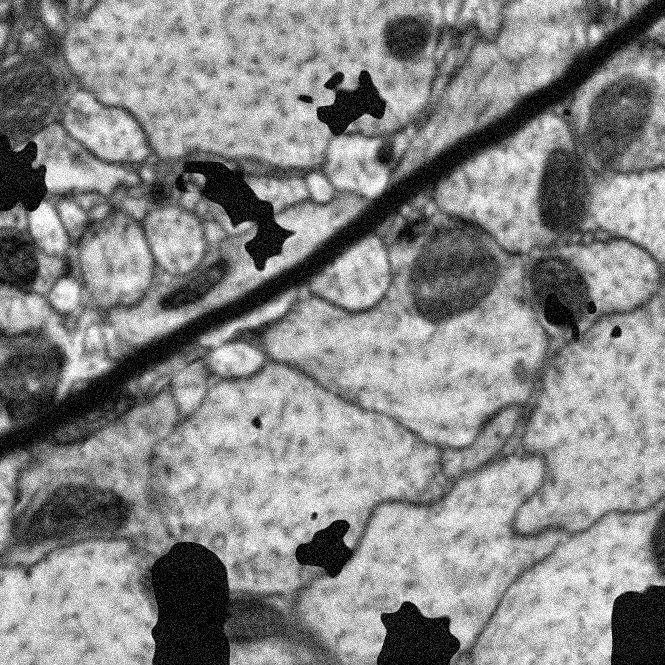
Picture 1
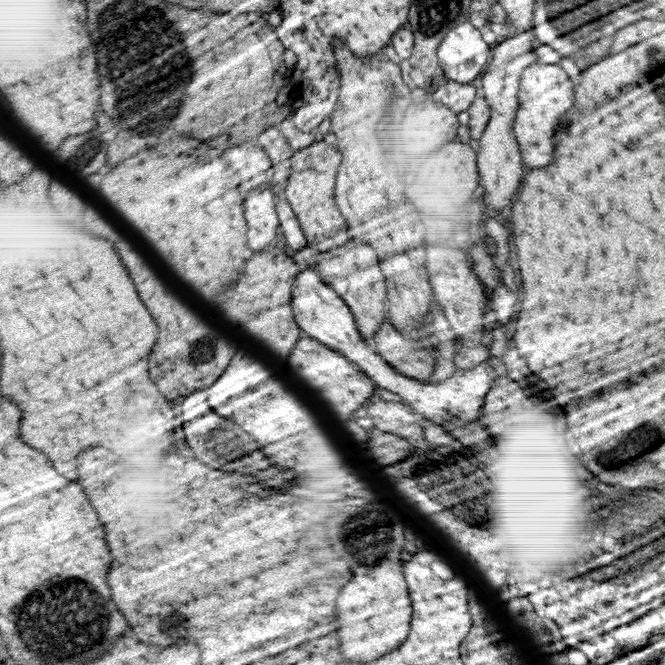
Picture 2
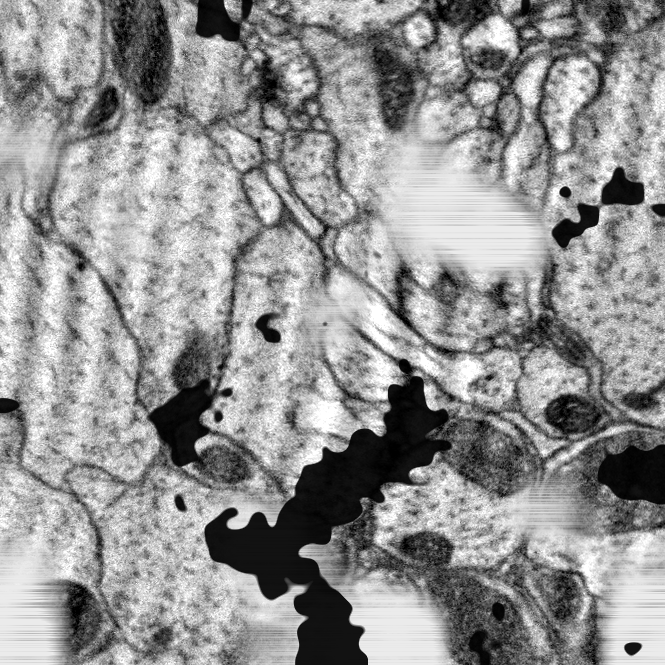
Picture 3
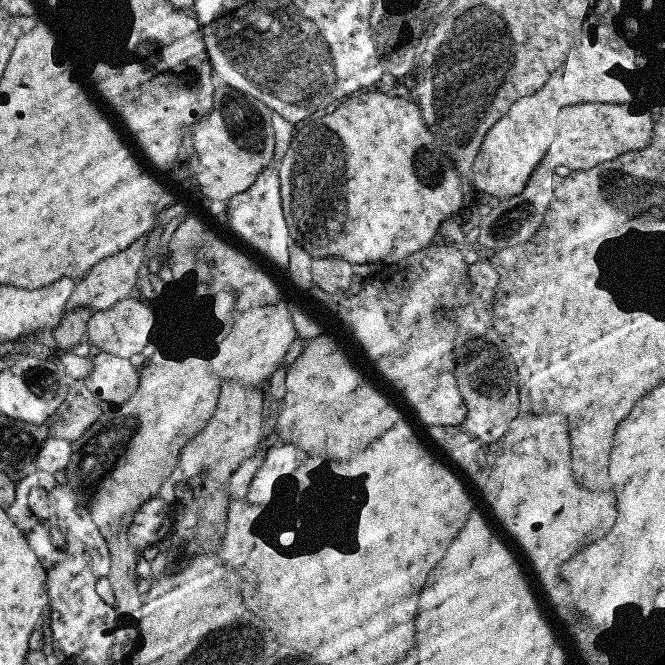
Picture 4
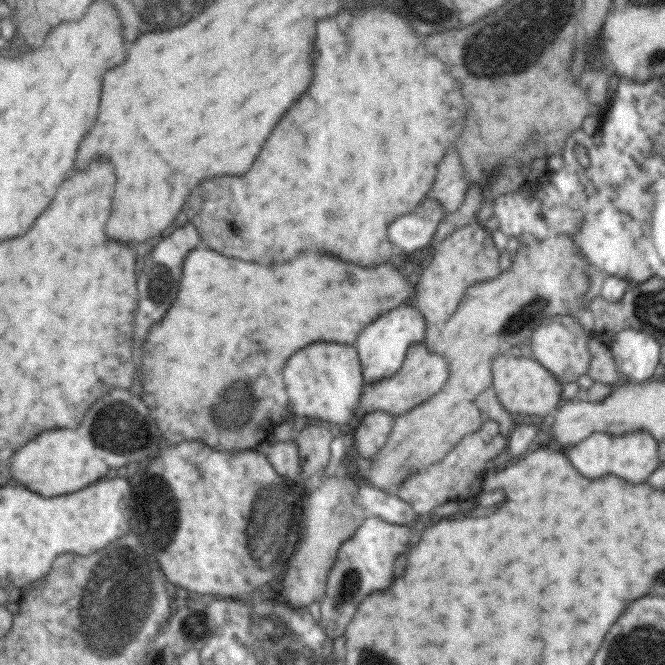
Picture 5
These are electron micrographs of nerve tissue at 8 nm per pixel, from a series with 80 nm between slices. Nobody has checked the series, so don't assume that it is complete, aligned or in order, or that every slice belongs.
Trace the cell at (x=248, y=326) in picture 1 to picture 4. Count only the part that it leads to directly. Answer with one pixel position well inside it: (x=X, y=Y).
(x=255, y=215)

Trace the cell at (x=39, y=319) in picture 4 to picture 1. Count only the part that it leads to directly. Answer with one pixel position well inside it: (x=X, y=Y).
(x=113, y=132)

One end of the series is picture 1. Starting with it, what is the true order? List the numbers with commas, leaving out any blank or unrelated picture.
1, 5, 2, 3, 4

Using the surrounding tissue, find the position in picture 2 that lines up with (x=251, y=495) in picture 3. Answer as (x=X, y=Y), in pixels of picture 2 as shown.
(x=268, y=475)

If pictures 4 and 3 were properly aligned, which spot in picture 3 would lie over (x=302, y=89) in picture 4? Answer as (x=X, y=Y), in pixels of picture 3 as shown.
(x=565, y=483)

